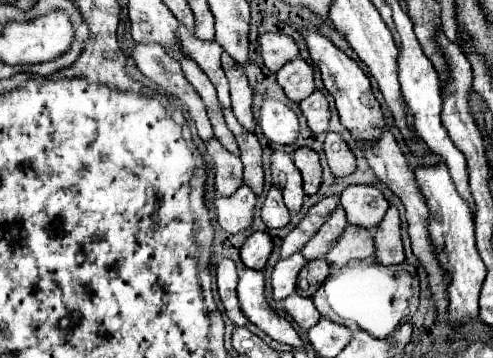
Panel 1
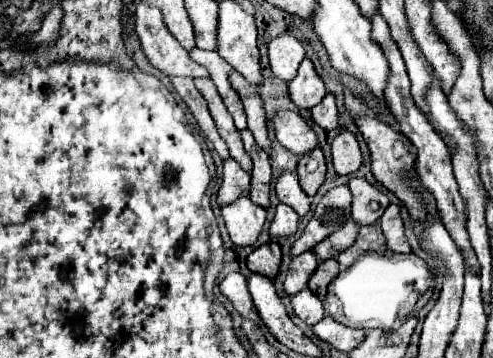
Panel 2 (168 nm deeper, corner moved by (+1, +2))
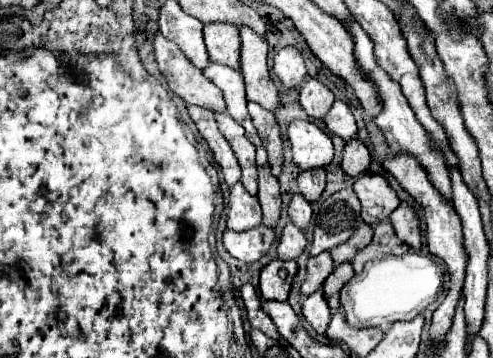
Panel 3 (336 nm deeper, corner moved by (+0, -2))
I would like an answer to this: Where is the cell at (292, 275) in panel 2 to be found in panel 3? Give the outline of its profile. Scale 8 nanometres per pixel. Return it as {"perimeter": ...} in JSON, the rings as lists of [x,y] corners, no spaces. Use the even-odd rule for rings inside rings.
{"perimeter":[[[328,252],[312,256],[308,260],[308,270],[306,270],[306,280],[302,284],[302,294],[310,296],[312,292],[320,290],[324,278],[328,278],[328,274],[332,274],[334,268],[336,268],[336,264]]]}

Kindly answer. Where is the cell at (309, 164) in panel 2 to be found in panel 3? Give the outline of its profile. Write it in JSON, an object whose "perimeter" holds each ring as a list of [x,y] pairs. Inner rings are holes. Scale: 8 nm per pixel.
{"perimeter":[[[318,168],[318,170],[306,170],[300,172],[298,176],[298,188],[300,194],[308,200],[308,202],[316,202],[326,186],[326,170]]]}

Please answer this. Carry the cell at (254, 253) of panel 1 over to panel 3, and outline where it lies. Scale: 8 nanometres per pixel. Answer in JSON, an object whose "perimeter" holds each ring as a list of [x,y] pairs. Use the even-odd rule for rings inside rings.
{"perimeter":[[[272,260],[262,272],[260,272],[260,294],[264,300],[278,300],[286,302],[292,288],[292,278],[296,274],[296,262],[284,262],[284,260]],[[290,268],[288,278],[280,278],[280,270]]]}

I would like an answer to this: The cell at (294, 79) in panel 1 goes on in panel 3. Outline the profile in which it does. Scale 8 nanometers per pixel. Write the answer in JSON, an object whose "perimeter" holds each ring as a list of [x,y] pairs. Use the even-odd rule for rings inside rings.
{"perimeter":[[[306,78],[300,86],[300,104],[310,118],[324,118],[332,108],[334,94],[318,80]]]}

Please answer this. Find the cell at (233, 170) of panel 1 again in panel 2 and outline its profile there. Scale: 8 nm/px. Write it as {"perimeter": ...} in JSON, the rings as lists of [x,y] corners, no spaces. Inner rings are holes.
{"perimeter":[[[223,160],[223,180],[217,194],[219,206],[235,202],[239,196],[249,196],[249,174],[233,160]]]}

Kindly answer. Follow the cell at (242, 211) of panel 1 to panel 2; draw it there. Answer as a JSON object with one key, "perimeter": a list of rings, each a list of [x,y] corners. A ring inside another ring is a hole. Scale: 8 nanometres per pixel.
{"perimeter":[[[247,196],[237,198],[233,204],[221,206],[223,222],[227,226],[227,232],[237,246],[249,246],[257,240],[263,224],[265,224],[265,210],[261,206],[255,206]]]}

